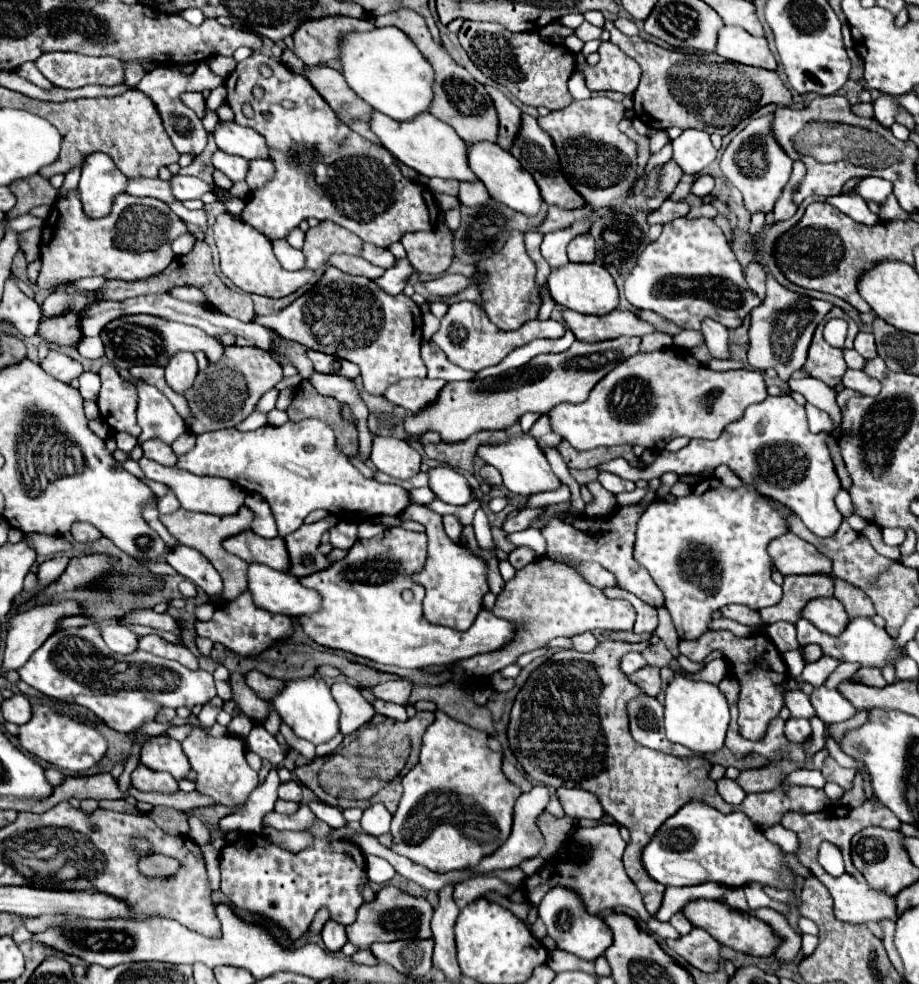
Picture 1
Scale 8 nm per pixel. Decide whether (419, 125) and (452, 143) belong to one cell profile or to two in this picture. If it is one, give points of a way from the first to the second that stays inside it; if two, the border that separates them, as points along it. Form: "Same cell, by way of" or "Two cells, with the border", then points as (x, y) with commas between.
Same cell, by way of (431, 144)

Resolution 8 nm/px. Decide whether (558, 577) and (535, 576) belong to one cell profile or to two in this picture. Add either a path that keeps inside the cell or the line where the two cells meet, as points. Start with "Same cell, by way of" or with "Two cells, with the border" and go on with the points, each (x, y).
Same cell, by way of (544, 583)

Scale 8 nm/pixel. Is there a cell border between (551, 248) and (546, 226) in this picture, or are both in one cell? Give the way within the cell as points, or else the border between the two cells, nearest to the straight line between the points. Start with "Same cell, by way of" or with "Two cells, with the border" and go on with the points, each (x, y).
Two cells, with the border (543, 235), (549, 234), (550, 232), (559, 229), (569, 228), (575, 221), (587, 217), (592, 218)

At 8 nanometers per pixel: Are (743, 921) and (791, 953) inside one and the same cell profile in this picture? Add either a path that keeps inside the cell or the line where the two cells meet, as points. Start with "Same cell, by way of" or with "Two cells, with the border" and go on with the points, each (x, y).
Two cells, with the border (751, 911), (753, 916), (765, 922), (779, 938), (774, 958)

